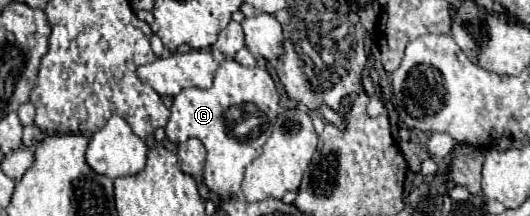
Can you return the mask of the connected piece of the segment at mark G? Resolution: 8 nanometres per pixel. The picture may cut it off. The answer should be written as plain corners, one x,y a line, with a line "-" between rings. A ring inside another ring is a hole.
227,58
219,64
209,90
185,88
173,98
165,132
175,144
187,138
199,138
207,150
203,168
207,188
221,198
231,198
239,194
247,164
263,152
277,114
279,94
269,72
259,66
245,68
233,58

